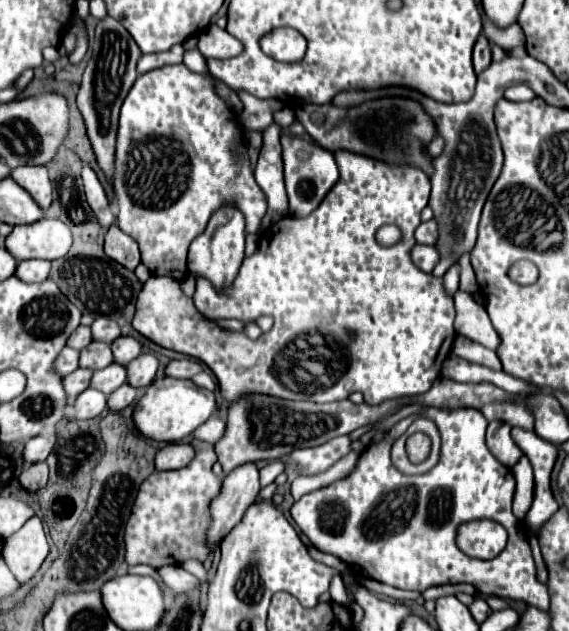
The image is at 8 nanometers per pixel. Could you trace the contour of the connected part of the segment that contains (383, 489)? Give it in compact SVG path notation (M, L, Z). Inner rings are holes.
M423 409L407 419L431 417L441 433L441 459L425 475L403 475L391 463L389 449L401 427L393 425L381 441L365 447L359 467L331 487L303 495L291 515L309 541L323 553L337 555L355 573L375 581L425 591L445 583L471 583L485 597L503 597L531 603L541 611L549 609L547 587L535 577L535 563L521 521L511 513L515 479L511 469L501 465L485 445L487 419L475 409ZM487 517L503 523L509 533L509 550L495 559L467 557L455 543L459 523Z

